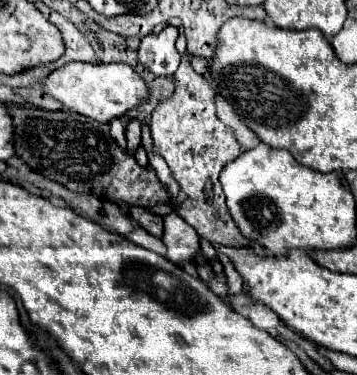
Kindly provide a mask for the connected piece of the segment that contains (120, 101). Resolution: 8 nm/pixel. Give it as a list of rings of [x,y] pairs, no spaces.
[[[67,63],[53,73],[49,73],[43,81],[43,91],[57,99],[61,105],[65,105],[69,111],[81,113],[85,117],[91,117],[95,121],[107,123],[113,117],[125,115],[129,109],[133,109],[141,99],[147,97],[145,81],[123,63]]]

